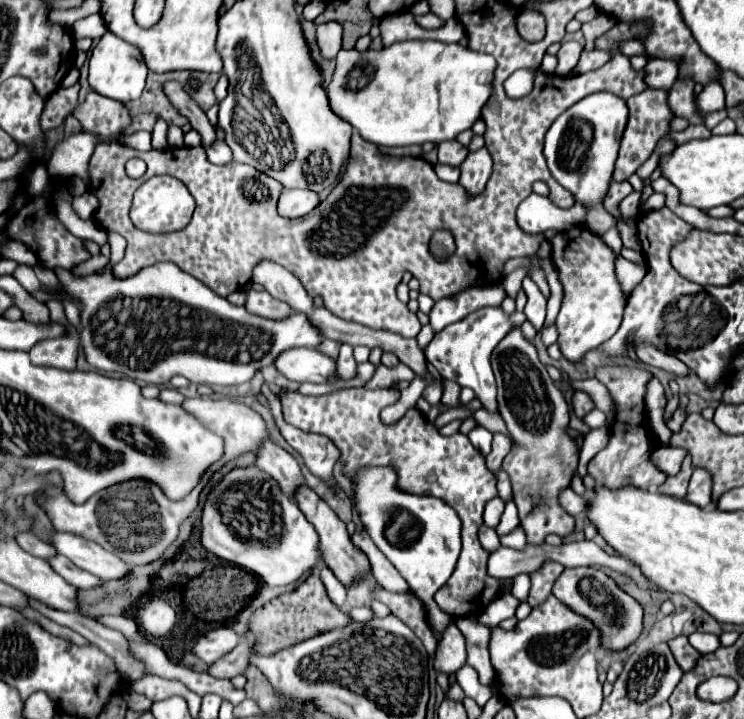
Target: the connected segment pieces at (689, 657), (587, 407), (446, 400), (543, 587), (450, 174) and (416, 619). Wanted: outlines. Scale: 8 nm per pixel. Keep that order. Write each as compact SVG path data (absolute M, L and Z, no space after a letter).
M684 635L674 637L668 645L670 645L670 649L672 649L672 653L674 653L676 661L678 661L678 665L680 665L684 671L692 669L692 665L694 665L694 663L698 661L698 657L700 657L700 653L688 643L688 637L684 637Z
M576 391L574 397L572 397L572 407L574 407L574 413L582 419L582 417L586 417L594 409L594 401L590 399L588 393Z
M443 379L443 393L441 397L441 403L447 406L456 407L459 405L459 395L461 387L458 384L452 384L452 381L446 381Z
M546 561L540 569L536 569L534 573L530 573L530 581L532 581L532 587L530 587L530 595L528 595L528 603L534 607L534 605L540 605L550 593L552 593L552 585L556 581L556 577L564 571L564 567L556 561Z
M436 163L434 165L434 171L436 171L436 175L442 181L448 181L448 183L456 183L460 179L460 169L458 167L450 167L450 165L444 165L444 163Z
M384 589L376 591L374 597L376 597L378 601L382 601L382 603L386 603L386 605L390 607L390 611L392 611L398 619L402 619L402 621L418 635L418 639L424 643L426 651L428 651L430 655L434 655L436 639L434 639L434 635L432 635L432 631L428 629L426 619L424 619L424 613L422 613L422 605L420 605L416 599L406 597L406 595L394 595L394 593L388 593L388 591L384 591Z

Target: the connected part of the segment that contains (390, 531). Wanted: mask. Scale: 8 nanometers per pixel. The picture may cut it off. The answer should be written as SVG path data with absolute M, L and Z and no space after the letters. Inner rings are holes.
M392 465L386 467L360 467L352 481L352 507L356 509L370 539L388 557L388 561L408 581L412 591L428 605L428 619L434 629L444 631L450 623L450 615L440 611L432 595L450 579L456 569L462 539L462 521L456 511L444 501L430 495L404 493L398 487L398 471Z

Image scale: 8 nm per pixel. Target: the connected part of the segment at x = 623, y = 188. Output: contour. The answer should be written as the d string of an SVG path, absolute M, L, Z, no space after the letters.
M612 181L612 183L610 183L610 189L608 189L606 197L604 197L604 207L606 207L614 217L620 217L620 213L616 213L616 207L618 207L618 203L620 203L626 195L630 195L630 193L632 193L632 185L630 185L628 181L622 181L622 183Z

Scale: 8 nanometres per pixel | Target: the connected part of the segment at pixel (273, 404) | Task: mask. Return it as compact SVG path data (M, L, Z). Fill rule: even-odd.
M262 389L262 395L270 401L270 411L274 415L274 421L280 429L280 433L284 435L284 439L288 441L290 447L294 447L306 467L318 475L320 479L326 479L326 481L332 481L332 467L334 463L340 459L340 449L334 445L332 439L324 437L324 435L314 435L314 433L306 433L306 431L300 431L292 425L288 425L284 419L282 419L282 413L280 413L280 401L274 397L274 393L270 389Z

